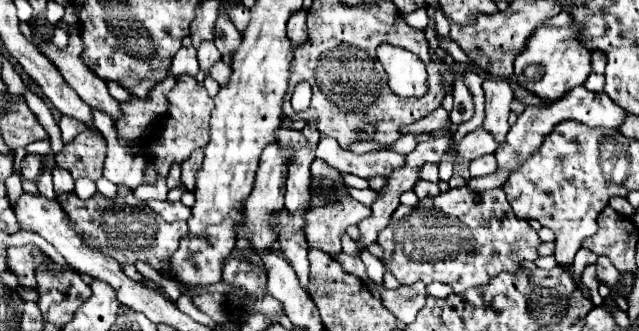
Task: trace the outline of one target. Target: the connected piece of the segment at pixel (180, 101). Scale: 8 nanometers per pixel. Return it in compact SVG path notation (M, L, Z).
M180 74L176 78L176 86L166 94L166 98L170 104L164 116L164 120L168 120L168 134L166 130L162 130L156 144L156 156L146 162L146 184L154 184L156 178L168 178L170 168L174 164L182 164L196 148L204 148L204 144L208 144L208 120L212 112L212 98L208 96L204 84L198 82L192 74Z

